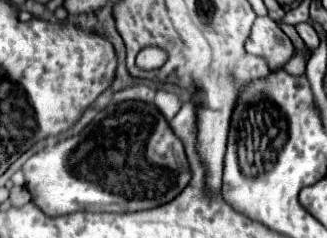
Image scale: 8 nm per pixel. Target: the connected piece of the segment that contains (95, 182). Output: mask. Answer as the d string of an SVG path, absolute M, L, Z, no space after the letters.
M138 101L108 105L82 133L32 155L22 171L32 203L48 217L74 211L152 209L172 201L190 181L180 139L154 105Z

